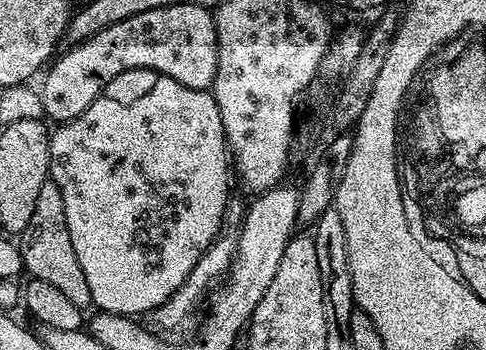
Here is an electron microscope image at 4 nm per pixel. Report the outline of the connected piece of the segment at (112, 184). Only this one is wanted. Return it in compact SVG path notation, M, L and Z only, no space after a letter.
M165 77L155 78L154 85L143 95L136 99L124 103L118 99L109 99L103 97L92 101L92 105L88 105L88 109L84 109L84 113L80 113L80 117L76 117L67 123L59 123L50 131L50 173L49 178L60 189L60 197L64 197L64 217L68 221L68 237L72 237L72 249L76 249L76 261L80 261L80 269L84 269L84 277L88 280L88 289L92 293L90 298L91 304L97 308L99 312L108 315L129 315L131 317L142 317L145 313L152 313L160 305L164 305L164 301L168 301L168 297L172 297L172 293L176 293L176 289L180 289L180 285L184 285L184 281L188 277L188 273L192 273L192 269L196 269L196 261L200 261L200 257L208 249L208 245L212 245L214 240L218 238L223 230L222 218L227 218L228 204L231 202L230 196L230 179L232 183L232 163L228 158L228 148L226 145L226 134L224 133L224 125L220 121L220 109L216 105L213 94L209 90L201 91L200 89L188 89L188 85L180 85L180 81L168 79Z

